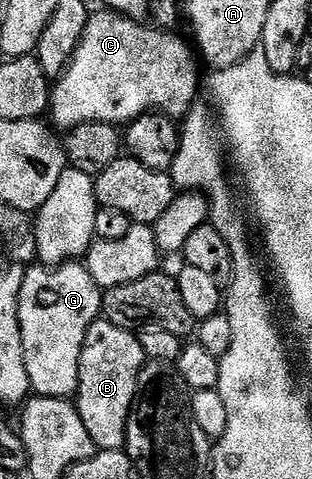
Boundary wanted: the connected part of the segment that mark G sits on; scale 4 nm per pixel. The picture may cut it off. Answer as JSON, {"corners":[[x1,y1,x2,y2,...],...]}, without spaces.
{"corners":[[68,262,54,266,34,266,23,272,19,291,19,329,25,358,25,370,29,374,31,391,36,396,52,396,58,400,74,397,79,391,79,359,85,342,85,334,94,320,100,319,104,289,93,282,86,263]]}

